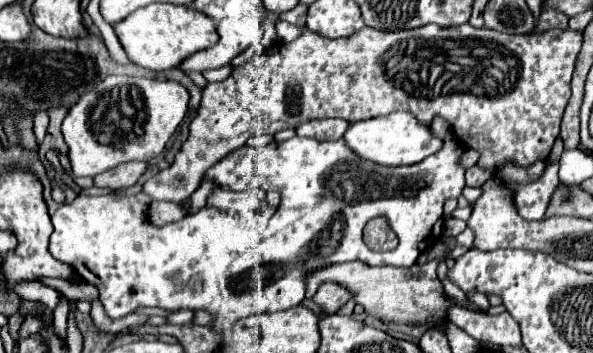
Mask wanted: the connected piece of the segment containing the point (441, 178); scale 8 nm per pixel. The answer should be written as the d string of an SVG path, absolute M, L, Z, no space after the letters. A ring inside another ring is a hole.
M452 133L446 135L444 139L444 147L436 153L436 155L430 155L428 159L424 159L424 163L416 163L412 167L380 167L376 163L368 163L366 159L360 159L358 155L354 155L352 149L348 149L346 141L344 139L338 139L338 141L316 141L316 139L310 139L310 137L292 137L292 139L286 139L286 141L272 141L270 145L266 147L260 147L260 149L254 149L254 147L240 147L236 151L232 151L230 155L226 155L224 159L220 159L216 165L212 165L204 179L208 181L214 181L218 187L226 187L226 189L232 189L232 191L244 191L244 185L254 185L254 187L260 187L260 189L266 189L266 191L278 191L281 196L281 202L276 212L269 221L266 228L261 229L255 220L256 213L262 213L262 209L255 209L254 211L240 212L224 211L222 209L216 209L216 207L202 207L196 215L186 215L184 219L180 219L178 223L168 223L164 227L158 227L150 221L150 203L152 203L152 197L146 195L146 193L138 193L138 195L104 195L104 197L92 197L92 195L78 195L72 203L64 203L58 207L58 211L54 213L54 233L50 237L50 253L62 261L62 263L68 263L74 267L74 271L88 283L96 285L98 291L100 291L100 301L104 305L104 311L110 319L120 319L120 317L126 317L130 313L134 313L139 308L144 307L158 307L166 311L178 311L183 309L192 309L192 311L198 311L198 309L208 309L210 313L214 313L216 321L212 323L212 329L216 331L222 331L224 335L230 335L232 331L232 325L242 319L242 317L248 317L248 315L256 315L256 313L264 313L264 311L282 311L282 309L288 309L288 307L296 307L300 305L300 301L304 299L304 293L306 293L306 287L304 287L304 279L308 273L320 269L320 267L328 267L328 265L336 265L336 263L346 263L346 261L362 261L366 265L396 265L396 267L408 267L408 265L414 265L418 255L428 249L430 245L434 245L440 235L442 235L442 223L444 223L444 217L442 217L442 205L446 199L450 197L460 197L462 189L464 189L464 167L460 165L460 157L462 157L462 151L464 145L460 145L460 139L456 139ZM344 167L360 167L358 171L358 183L356 183L356 191L352 193L352 197L346 197L344 193ZM231 212L241 214L241 222L238 221L237 217L232 215ZM372 217L388 217L394 233L398 235L400 243L396 249L392 251L386 251L386 253L376 253L376 251L368 251L368 247L364 245L362 241L362 229L364 225L372 219Z

